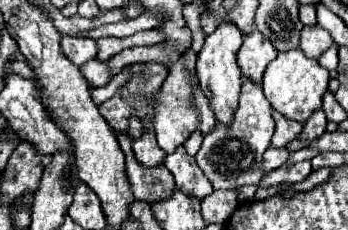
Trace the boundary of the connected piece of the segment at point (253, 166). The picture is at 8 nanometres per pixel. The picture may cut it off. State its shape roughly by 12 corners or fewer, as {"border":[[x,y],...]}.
{"border":[[244,79],[230,127],[196,163],[214,189],[258,185],[274,133],[262,87]]}

